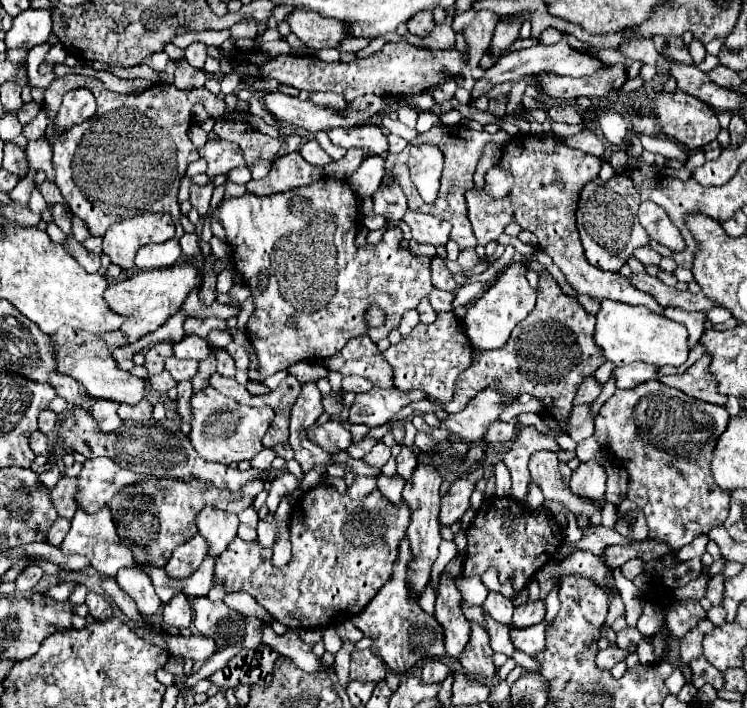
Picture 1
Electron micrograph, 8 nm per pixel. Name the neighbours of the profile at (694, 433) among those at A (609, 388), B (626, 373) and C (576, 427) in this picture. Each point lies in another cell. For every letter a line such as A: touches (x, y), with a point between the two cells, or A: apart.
A: touches (606, 401)
B: touches (637, 384)
C: touches (593, 426)

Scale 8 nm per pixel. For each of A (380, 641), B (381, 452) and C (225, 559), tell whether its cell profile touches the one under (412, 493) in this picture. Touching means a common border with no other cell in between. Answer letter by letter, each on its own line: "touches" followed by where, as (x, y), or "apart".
A: touches (407, 565)
B: apart
C: touches (409, 515)

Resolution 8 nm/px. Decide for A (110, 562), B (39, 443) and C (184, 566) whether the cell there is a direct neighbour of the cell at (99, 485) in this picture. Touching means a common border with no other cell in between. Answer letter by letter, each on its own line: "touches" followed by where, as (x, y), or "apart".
A: touches (92, 512)
B: apart
C: apart

